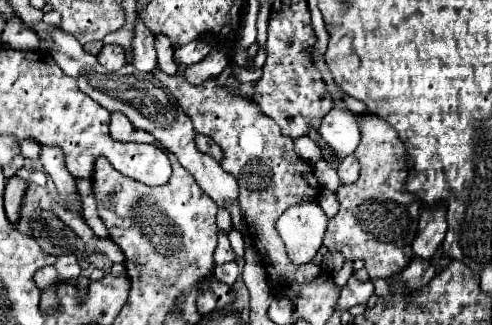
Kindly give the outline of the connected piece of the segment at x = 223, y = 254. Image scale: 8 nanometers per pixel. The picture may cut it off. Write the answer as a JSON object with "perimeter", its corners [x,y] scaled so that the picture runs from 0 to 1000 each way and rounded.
{"perimeter":[[[447,717],[443,723],[443,760],[439,760],[439,778],[435,778],[435,809],[439,815],[451,815],[451,809],[463,809],[476,797],[476,772],[467,760],[467,742],[463,742],[463,723]]]}

